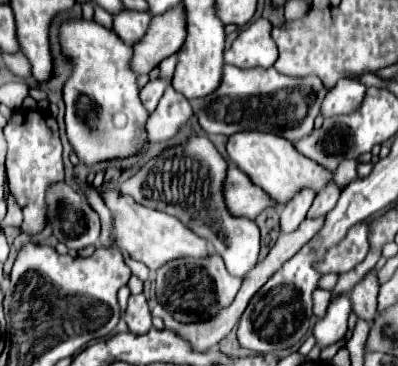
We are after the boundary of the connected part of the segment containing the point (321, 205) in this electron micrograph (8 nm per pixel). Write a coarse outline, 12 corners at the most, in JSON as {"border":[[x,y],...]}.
{"border":[[328,182],[314,198],[308,218],[328,214],[340,188]]}

